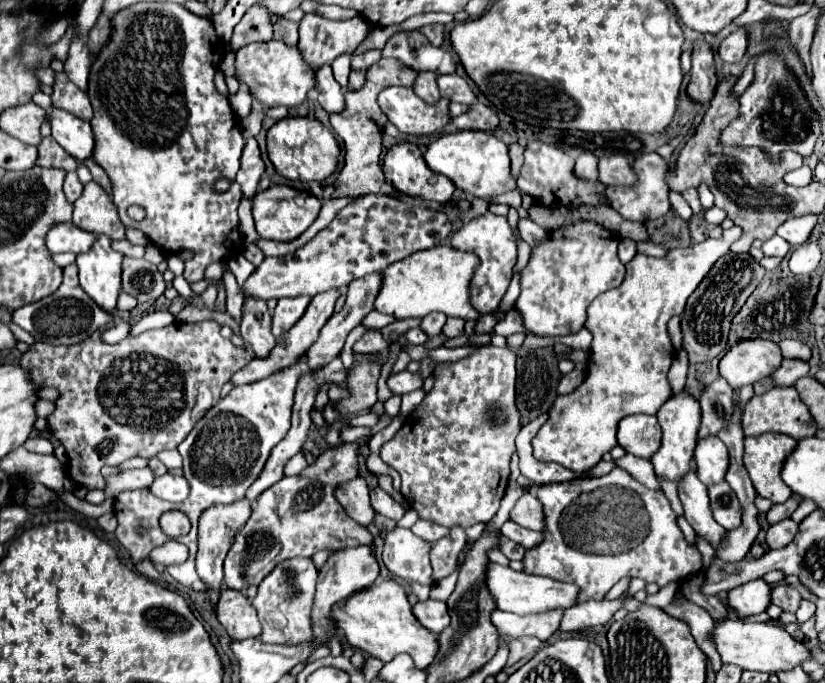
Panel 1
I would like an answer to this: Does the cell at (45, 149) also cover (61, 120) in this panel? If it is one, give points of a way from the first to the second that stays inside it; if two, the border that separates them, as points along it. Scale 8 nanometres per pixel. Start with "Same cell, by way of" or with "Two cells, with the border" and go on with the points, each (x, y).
Two cells, with the border (51, 136), (79, 164)

